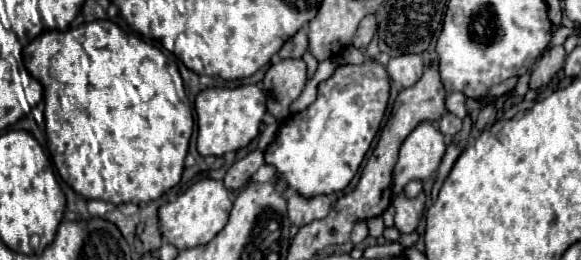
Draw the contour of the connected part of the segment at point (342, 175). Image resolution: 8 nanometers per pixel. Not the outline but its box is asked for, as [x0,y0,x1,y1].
[265,60,389,198]

